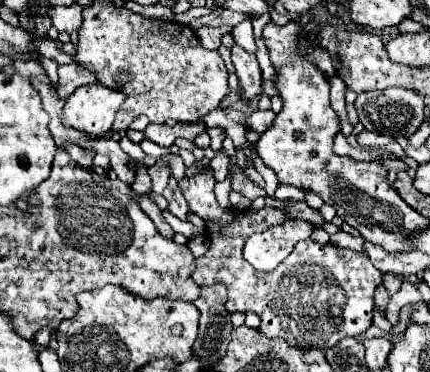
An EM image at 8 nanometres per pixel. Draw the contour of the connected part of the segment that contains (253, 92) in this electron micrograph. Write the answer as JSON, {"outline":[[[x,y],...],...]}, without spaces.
{"outline":[[[234,45],[232,49],[232,63],[236,67],[236,75],[238,75],[238,89],[240,89],[240,99],[244,101],[252,101],[260,95],[262,89],[262,77],[260,77],[260,67],[254,55],[246,53],[240,45]]]}

